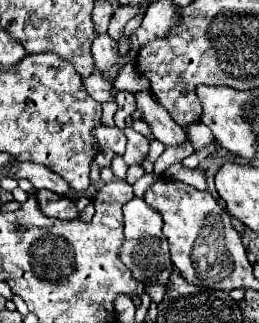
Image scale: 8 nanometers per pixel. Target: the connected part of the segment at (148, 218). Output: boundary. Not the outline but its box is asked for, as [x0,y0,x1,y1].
[120,197,172,283]

